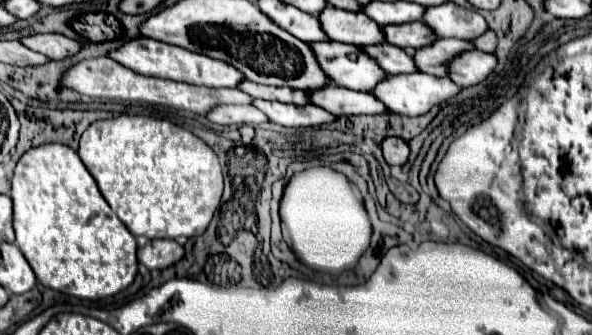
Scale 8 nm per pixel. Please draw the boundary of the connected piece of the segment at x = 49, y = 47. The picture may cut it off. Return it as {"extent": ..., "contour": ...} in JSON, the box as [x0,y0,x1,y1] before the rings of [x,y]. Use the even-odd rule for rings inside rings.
{"extent":[20,34,80,60],"contour":[[[32,34],[32,36],[22,36],[20,42],[26,48],[48,56],[50,60],[60,60],[80,50],[80,44],[76,40],[70,40],[62,34]]]}

